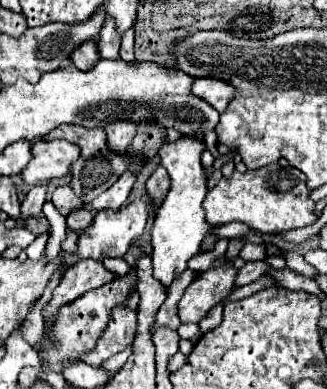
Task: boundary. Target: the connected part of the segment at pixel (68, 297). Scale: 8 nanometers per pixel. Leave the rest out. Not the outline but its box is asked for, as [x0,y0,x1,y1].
[42,260,116,338]

